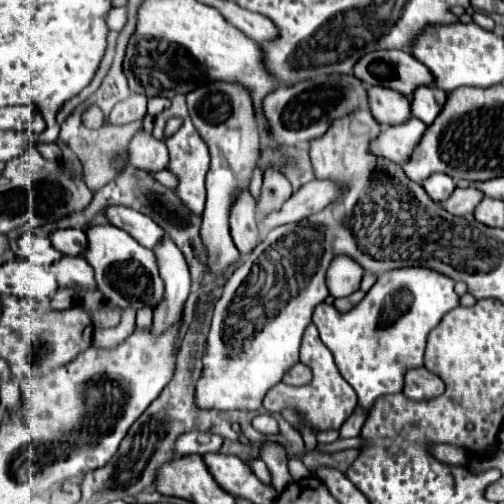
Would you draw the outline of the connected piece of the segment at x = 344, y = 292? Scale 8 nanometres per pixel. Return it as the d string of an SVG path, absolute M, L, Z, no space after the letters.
M335 257L335 261L331 261L331 269L327 271L329 293L333 297L347 297L359 289L361 277L361 265L355 265L355 261L349 261L349 257Z

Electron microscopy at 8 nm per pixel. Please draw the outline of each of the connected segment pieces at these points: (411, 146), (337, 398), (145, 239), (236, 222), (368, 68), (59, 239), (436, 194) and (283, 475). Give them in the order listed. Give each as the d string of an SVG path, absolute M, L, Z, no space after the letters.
M411 117L407 125L383 127L381 135L371 143L371 151L383 155L395 163L407 163L417 149L427 125L417 117Z
M311 323L305 333L303 333L303 343L301 343L301 363L309 365L313 369L313 381L309 385L303 387L291 387L287 383L277 383L273 389L269 389L263 407L271 413L279 413L283 407L295 407L299 409L315 427L319 427L319 431L327 431L327 429L339 429L343 425L343 421L349 417L351 409L355 409L357 405L357 395L355 391L345 383L345 379L341 377L331 351L323 345L323 341L319 339L317 327Z
M127 207L107 209L107 217L111 225L117 225L119 229L127 231L131 237L135 237L135 241L139 241L147 249L155 249L157 245L161 245L165 237L165 231L151 217L135 209L127 209Z
M249 191L243 193L243 197L235 201L235 209L231 209L231 237L243 257L249 255L263 237L255 223L255 199Z
M399 49L367 53L367 57L355 65L355 77L367 87L387 87L407 99L413 99L415 89L435 83L433 73L421 61Z
M81 229L53 231L51 243L55 243L55 249L71 257L81 257L87 251L87 235Z
M435 173L435 177L429 177L423 181L423 187L427 189L433 201L447 201L457 185L455 185L455 179L451 179L449 175Z
M263 441L261 445L261 459L265 461L265 465L269 467L271 475L273 475L273 487L277 489L277 493L283 493L283 489L293 483L293 477L289 473L287 467L287 453L285 447L275 443L275 441Z

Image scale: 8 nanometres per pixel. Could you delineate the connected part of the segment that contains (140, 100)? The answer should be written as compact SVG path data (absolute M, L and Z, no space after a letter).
M131 93L127 99L119 101L109 117L109 123L113 125L125 125L137 119L143 119L147 113L147 95L143 93Z

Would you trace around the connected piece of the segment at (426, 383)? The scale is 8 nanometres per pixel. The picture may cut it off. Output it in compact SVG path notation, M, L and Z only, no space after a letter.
M409 369L405 375L403 395L411 401L425 401L441 395L445 391L445 383L435 373L423 369Z

